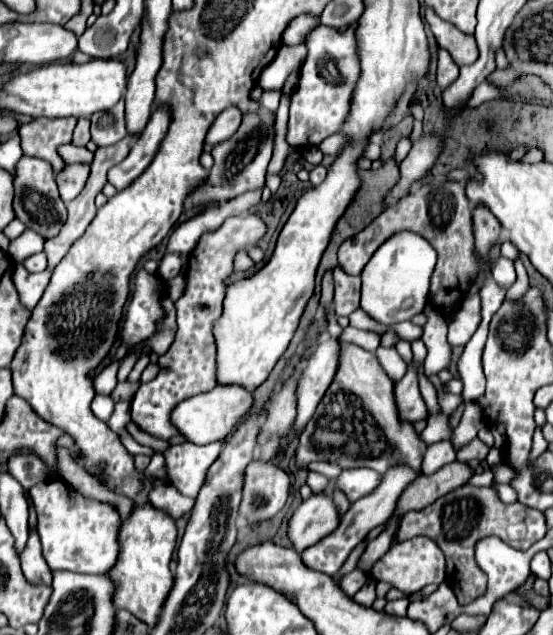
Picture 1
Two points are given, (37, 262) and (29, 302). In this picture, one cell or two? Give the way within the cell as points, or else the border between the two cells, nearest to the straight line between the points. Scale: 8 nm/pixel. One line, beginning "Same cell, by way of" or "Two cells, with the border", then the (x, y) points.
Two cells, with the border (22, 263), (22, 266), (28, 272), (40, 273), (45, 271)

